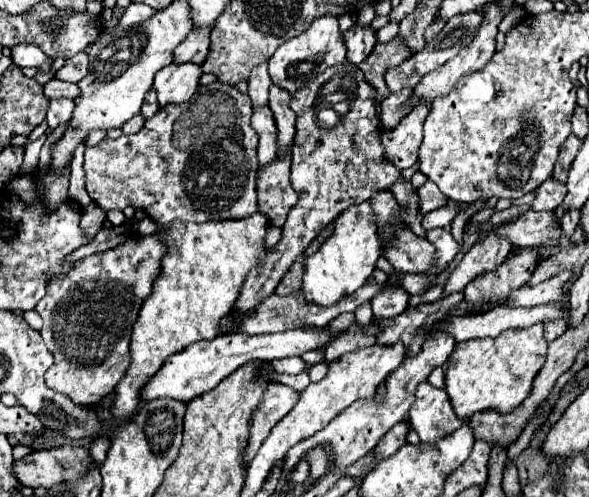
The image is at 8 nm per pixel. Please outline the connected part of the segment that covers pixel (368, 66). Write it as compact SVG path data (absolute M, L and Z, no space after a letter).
M396 35L388 43L378 43L372 49L372 53L366 57L366 61L362 61L360 69L364 71L366 81L370 81L370 85L374 85L376 91L378 91L378 103L376 103L376 107L388 95L386 83L382 81L386 69L390 65L400 65L402 61L406 61L406 57L410 57L410 47L404 43L404 39L400 35Z

